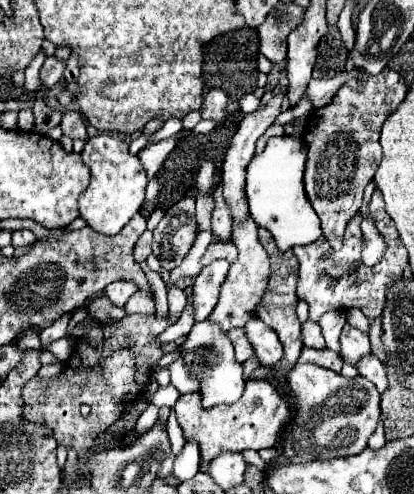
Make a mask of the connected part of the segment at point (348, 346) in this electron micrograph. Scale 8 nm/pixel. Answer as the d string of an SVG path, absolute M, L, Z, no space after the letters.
M346 324L340 336L340 344L342 344L342 358L350 364L356 364L364 354L370 352L370 340L368 334L360 332L358 328Z

